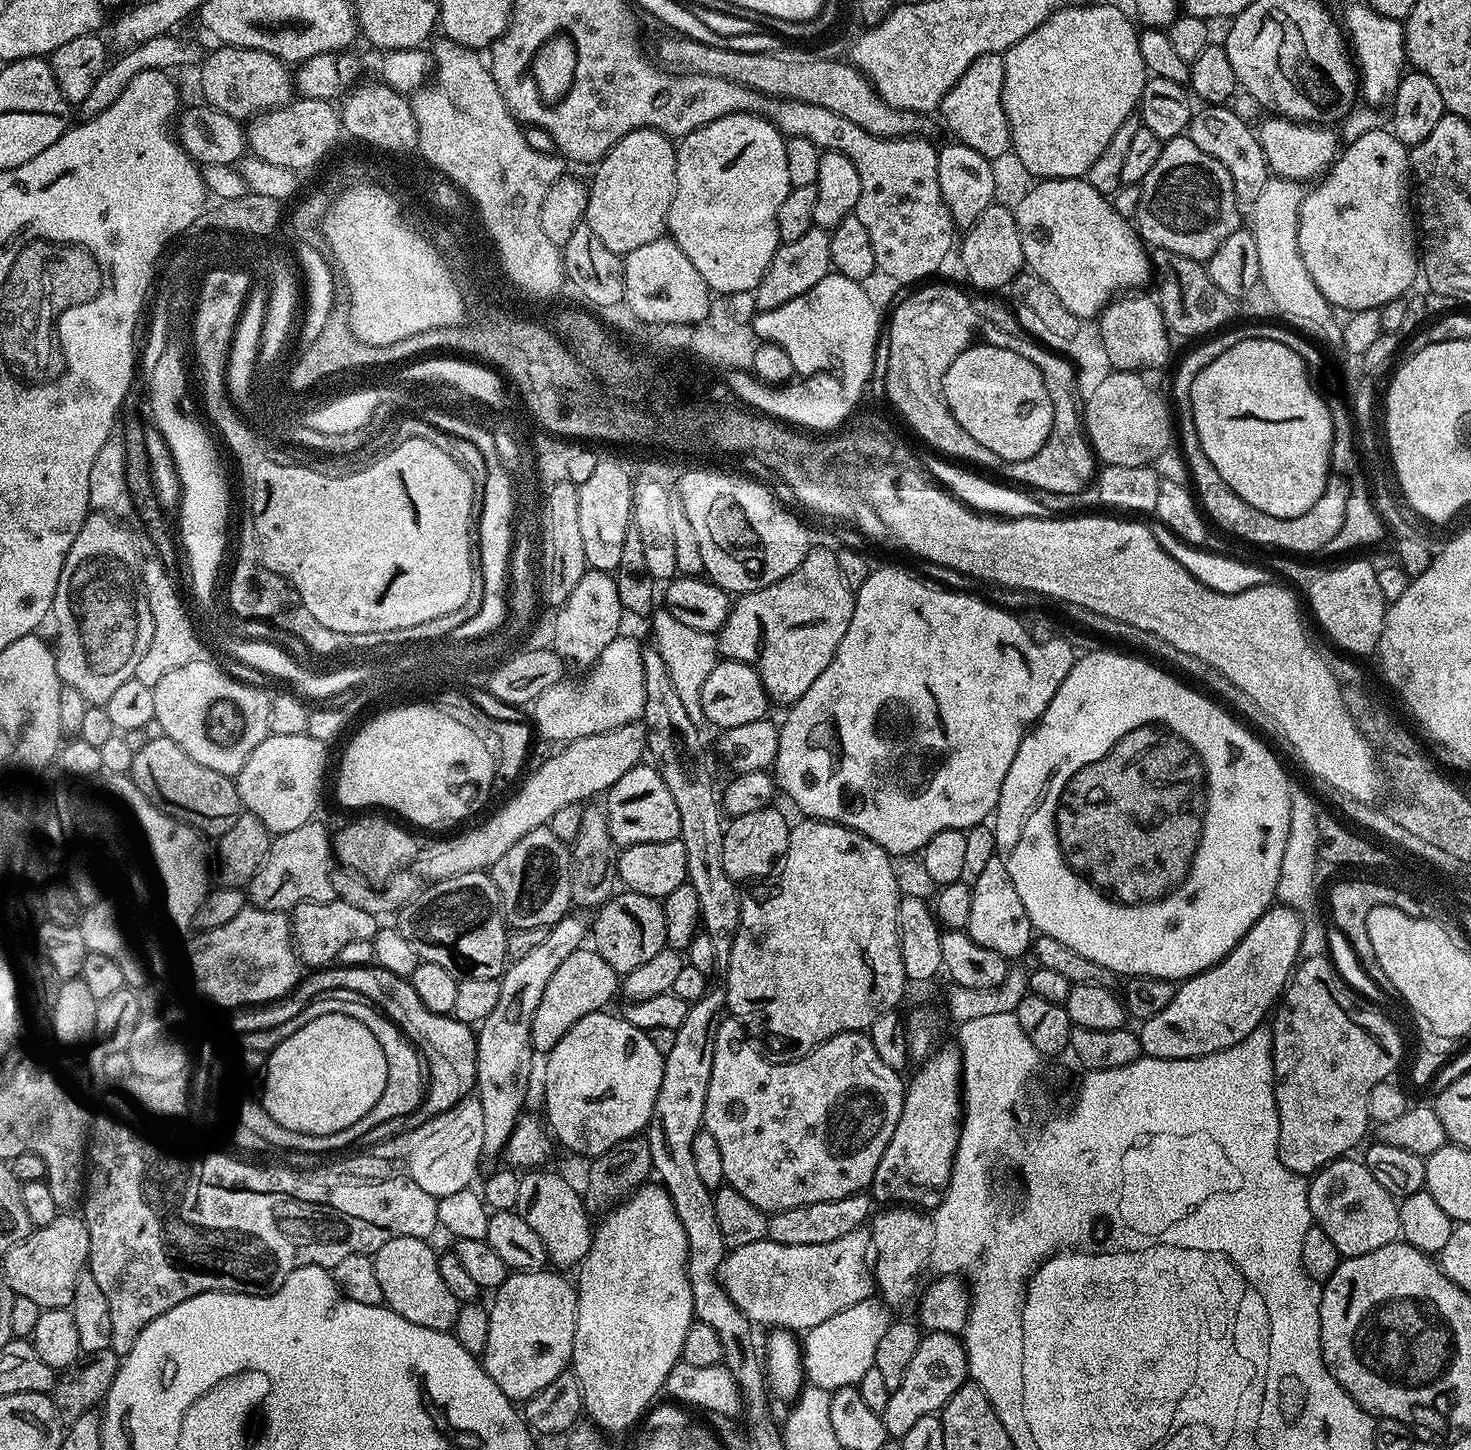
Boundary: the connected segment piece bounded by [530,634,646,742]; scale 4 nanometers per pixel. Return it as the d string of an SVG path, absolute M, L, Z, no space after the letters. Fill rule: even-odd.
M621 634L616 637L614 642L610 642L610 646L606 646L606 650L602 652L596 664L587 673L587 676L589 676L585 684L557 682L540 694L530 705L533 720L531 720L531 723L534 725L539 739L541 736L544 740L567 742L578 738L586 738L590 734L602 734L620 726L637 723L644 715L644 703L646 702L643 654L642 644L639 644L636 640L631 640L627 634Z

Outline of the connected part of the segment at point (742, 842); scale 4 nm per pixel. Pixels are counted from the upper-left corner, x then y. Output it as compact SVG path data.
M773 806L754 810L754 814L734 816L727 821L722 838L722 866L726 866L726 874L730 874L732 880L760 882L777 871L778 865L788 853L792 833L790 820L778 808Z

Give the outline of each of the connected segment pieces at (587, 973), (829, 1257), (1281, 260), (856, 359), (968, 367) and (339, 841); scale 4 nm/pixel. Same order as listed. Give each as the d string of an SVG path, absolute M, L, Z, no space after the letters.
M591 947L574 950L562 966L550 977L549 984L538 1002L538 1010L532 1023L532 1047L537 1053L547 1054L558 1046L558 1042L586 1014L594 1014L609 1007L612 995L618 992L618 973Z
M864 1230L842 1234L842 1238L818 1246L782 1246L765 1238L725 1255L720 1285L753 1325L769 1324L772 1330L803 1334L873 1295L874 1276L869 1265L864 1265L864 1255L869 1252L870 1236Z
M1272 176L1258 198L1249 205L1248 228L1257 243L1260 284L1265 288L1275 310L1291 322L1286 321L1291 327L1311 339L1327 340L1330 345L1338 348L1342 346L1341 323L1334 318L1336 314L1332 305L1318 290L1318 286L1314 286L1314 280L1305 269L1298 250L1297 227L1305 195L1306 190L1301 181Z
M835 270L829 271L828 275L822 278L822 282L818 282L818 286L810 286L810 290L806 290L806 294L778 306L774 310L757 311L752 319L755 339L781 348L790 357L790 362L794 362L797 373L819 373L822 372L824 366L837 364L844 367L846 382L851 382L854 387L863 389L878 364L877 357L868 360L868 336L872 335L872 340L877 344L880 344L882 340L882 326L876 323L872 304L868 304L864 292L860 292L863 286L864 284L859 280L841 276Z
M975 343L962 350L954 362L950 362L950 370L946 370L944 375L944 402L958 426L962 426L962 430L966 430L974 442L986 446L986 450L990 450L1000 461L1013 464L1032 460L1034 454L1042 450L1046 438L1052 433L1052 425L1058 419L1058 408L1051 402L1036 362L1026 362L1023 351L1001 344Z
M360 814L332 836L332 850L337 861L345 869L356 872L369 882L391 881L399 872L411 869L421 851L421 845L395 819L387 820L384 814Z

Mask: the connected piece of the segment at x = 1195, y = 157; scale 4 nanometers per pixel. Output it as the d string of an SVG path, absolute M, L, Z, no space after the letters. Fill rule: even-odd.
M1187 135L1176 136L1167 141L1150 174L1140 185L1140 201L1138 210L1134 217L1134 228L1145 245L1155 248L1165 248L1176 255L1184 256L1187 259L1194 259L1206 262L1234 234L1234 230L1241 227L1240 220L1241 205L1234 194L1234 186L1230 182L1230 174L1226 174L1226 166L1222 162L1210 158L1210 154L1202 154L1198 146L1189 140Z

